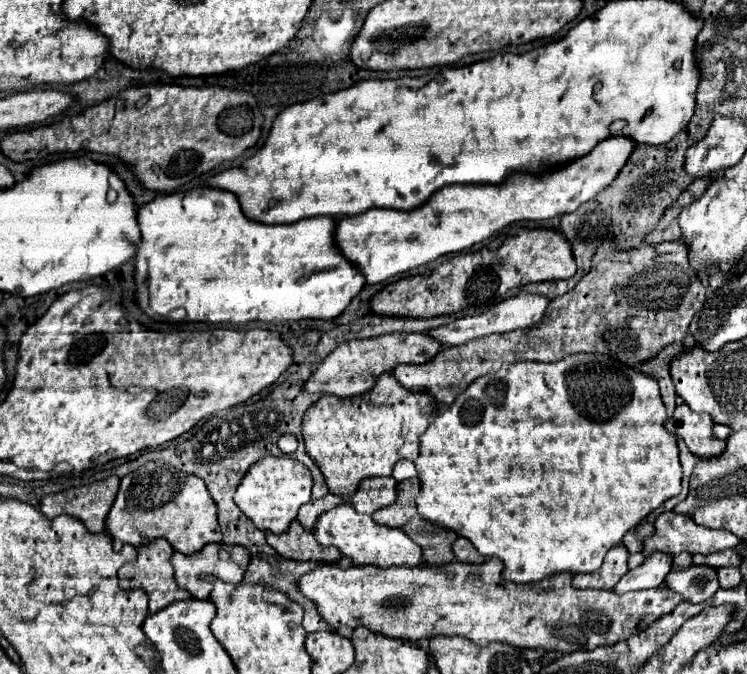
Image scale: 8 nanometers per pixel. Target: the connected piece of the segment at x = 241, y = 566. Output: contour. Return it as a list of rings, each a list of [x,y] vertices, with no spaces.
[[[209,544],[201,552],[191,556],[173,552],[171,562],[175,568],[177,584],[185,588],[193,598],[207,600],[211,592],[211,582],[207,582],[205,576],[209,574],[221,576],[221,572],[231,570],[231,564],[233,564],[233,584],[239,584],[249,564],[249,552],[247,548],[241,548],[241,546]]]

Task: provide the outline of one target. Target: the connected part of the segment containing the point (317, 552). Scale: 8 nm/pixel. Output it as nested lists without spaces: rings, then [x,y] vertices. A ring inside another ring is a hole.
[[[293,520],[289,530],[283,532],[281,536],[275,536],[273,532],[265,532],[265,538],[267,538],[267,544],[275,548],[279,556],[283,558],[319,560],[319,562],[339,562],[341,560],[341,552],[337,552],[337,548],[333,546],[325,548],[317,544],[313,532],[305,532],[297,520]]]

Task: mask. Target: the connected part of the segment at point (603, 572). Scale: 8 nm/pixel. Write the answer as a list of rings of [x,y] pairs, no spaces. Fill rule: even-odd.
[[[623,544],[611,548],[605,556],[603,566],[591,574],[575,574],[573,586],[575,588],[611,590],[627,574],[627,556],[629,556],[629,552]]]

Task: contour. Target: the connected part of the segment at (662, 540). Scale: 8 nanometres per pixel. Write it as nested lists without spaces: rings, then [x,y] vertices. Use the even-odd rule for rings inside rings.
[[[663,512],[655,520],[655,534],[645,540],[643,554],[661,550],[661,552],[719,552],[729,546],[725,530],[709,530],[697,526],[689,516]]]

